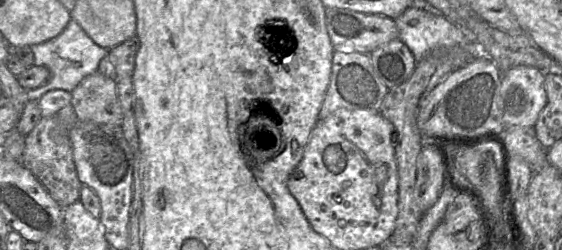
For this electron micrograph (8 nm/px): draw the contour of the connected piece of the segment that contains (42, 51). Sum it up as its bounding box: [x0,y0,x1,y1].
[27,18,108,101]

